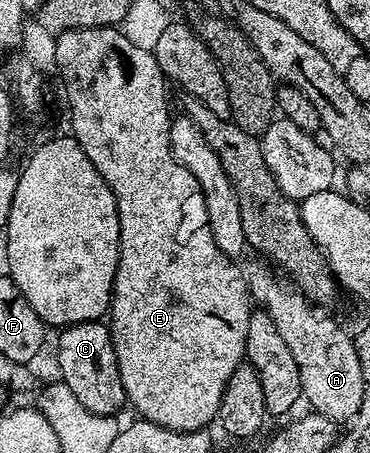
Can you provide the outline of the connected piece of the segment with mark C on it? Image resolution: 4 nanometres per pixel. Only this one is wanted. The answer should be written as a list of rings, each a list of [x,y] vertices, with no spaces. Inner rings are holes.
[[[88,320],[82,324],[70,324],[60,329],[57,340],[57,368],[61,371],[60,379],[91,410],[91,414],[117,416],[127,401],[121,375],[117,369],[117,359],[113,353],[113,339],[108,323],[101,320]]]

